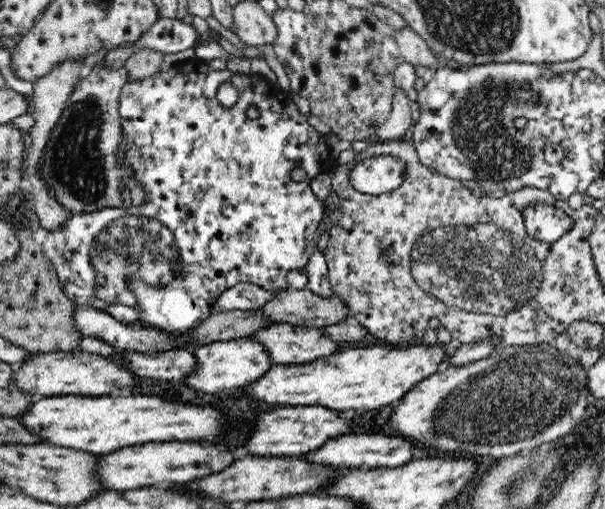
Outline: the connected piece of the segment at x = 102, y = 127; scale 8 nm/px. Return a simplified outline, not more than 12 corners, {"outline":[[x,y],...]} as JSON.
{"outline":[[127,69],[74,87],[39,177],[69,214],[146,205],[122,154]]}

